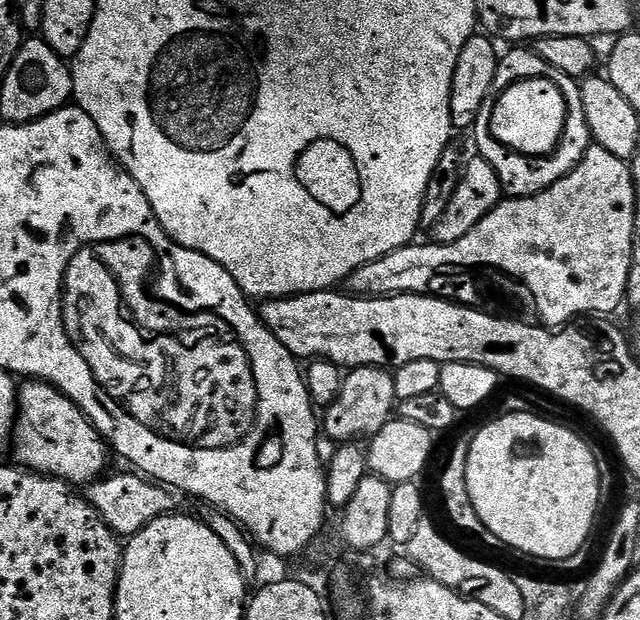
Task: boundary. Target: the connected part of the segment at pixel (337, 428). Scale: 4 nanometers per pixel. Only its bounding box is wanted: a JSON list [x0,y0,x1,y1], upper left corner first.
[323,367,397,445]

